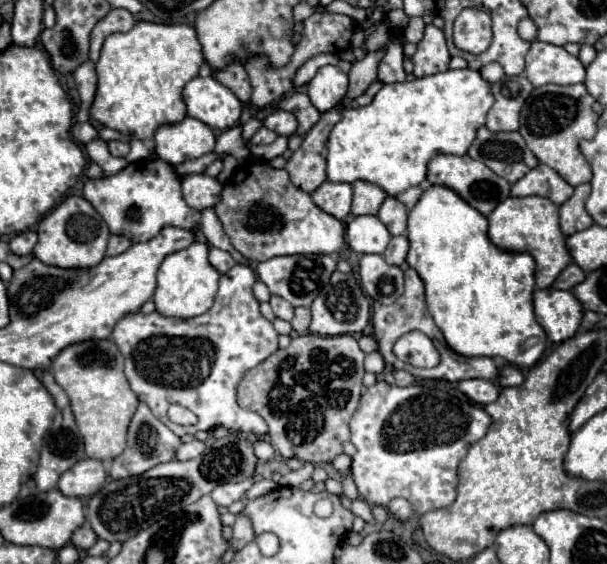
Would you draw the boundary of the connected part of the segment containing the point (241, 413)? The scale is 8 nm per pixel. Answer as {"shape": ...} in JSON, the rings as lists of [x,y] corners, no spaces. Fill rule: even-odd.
{"shape":[[[235,264],[219,280],[213,306],[197,318],[171,318],[159,312],[125,314],[113,328],[113,342],[125,358],[125,376],[141,402],[167,424],[177,436],[211,430],[217,426],[243,430],[247,434],[265,436],[265,420],[237,404],[237,386],[247,370],[255,368],[277,350],[273,324],[261,316],[259,302],[253,296],[257,276],[253,268]],[[169,404],[189,408],[199,422],[195,426],[177,426],[167,418]]]}

